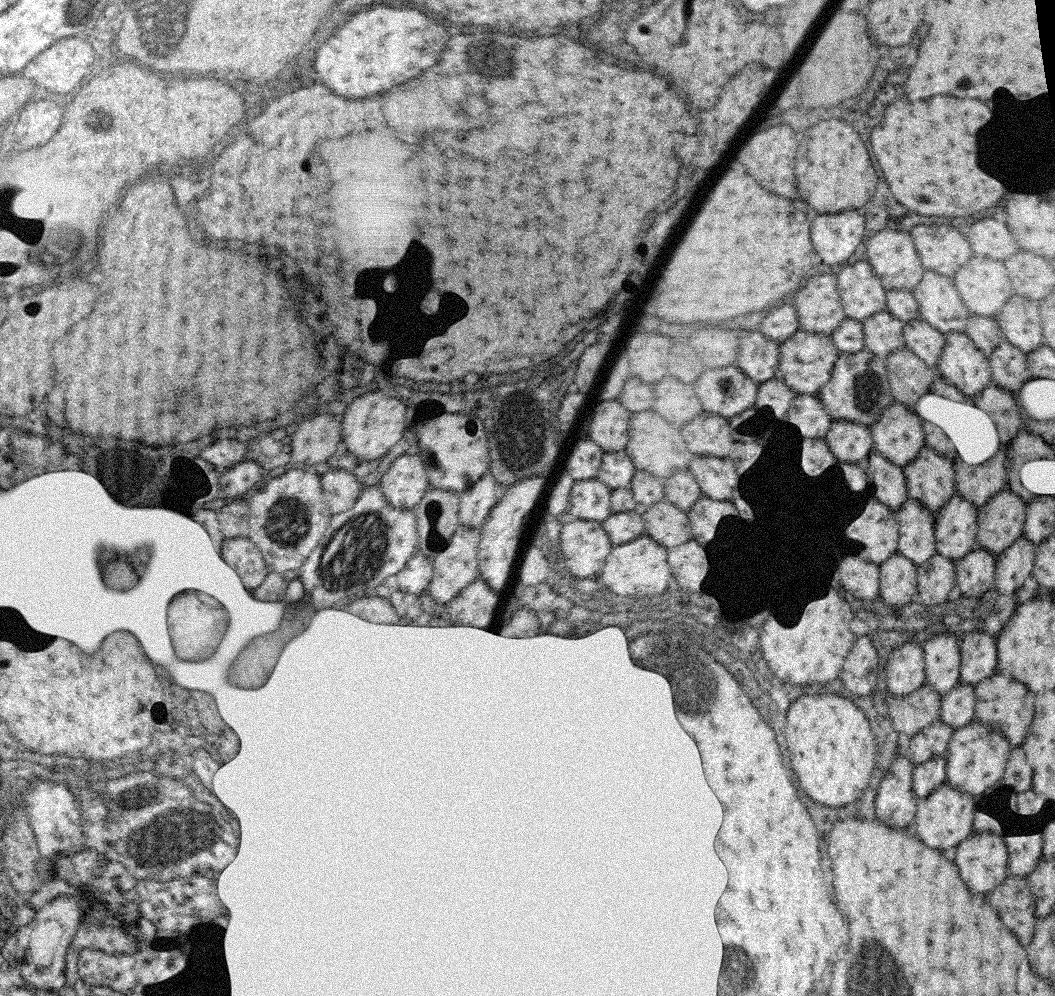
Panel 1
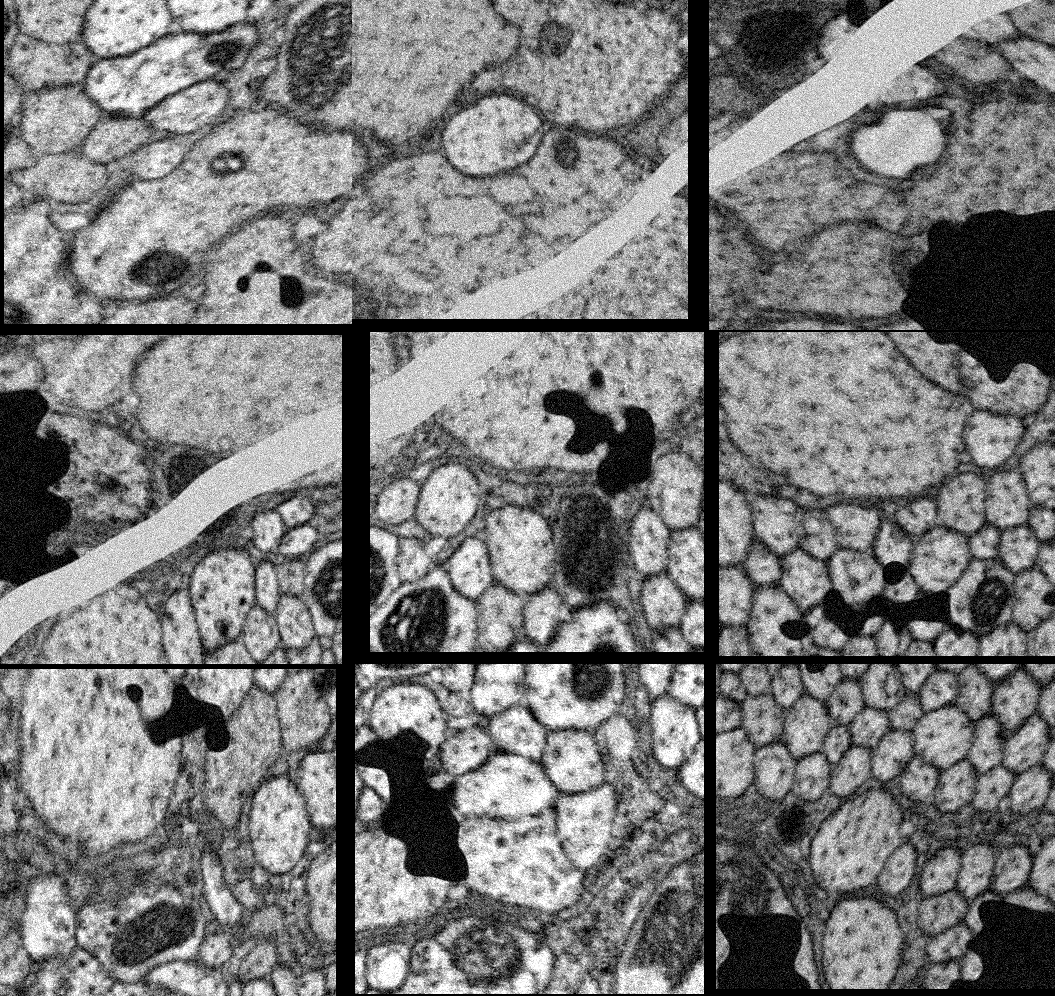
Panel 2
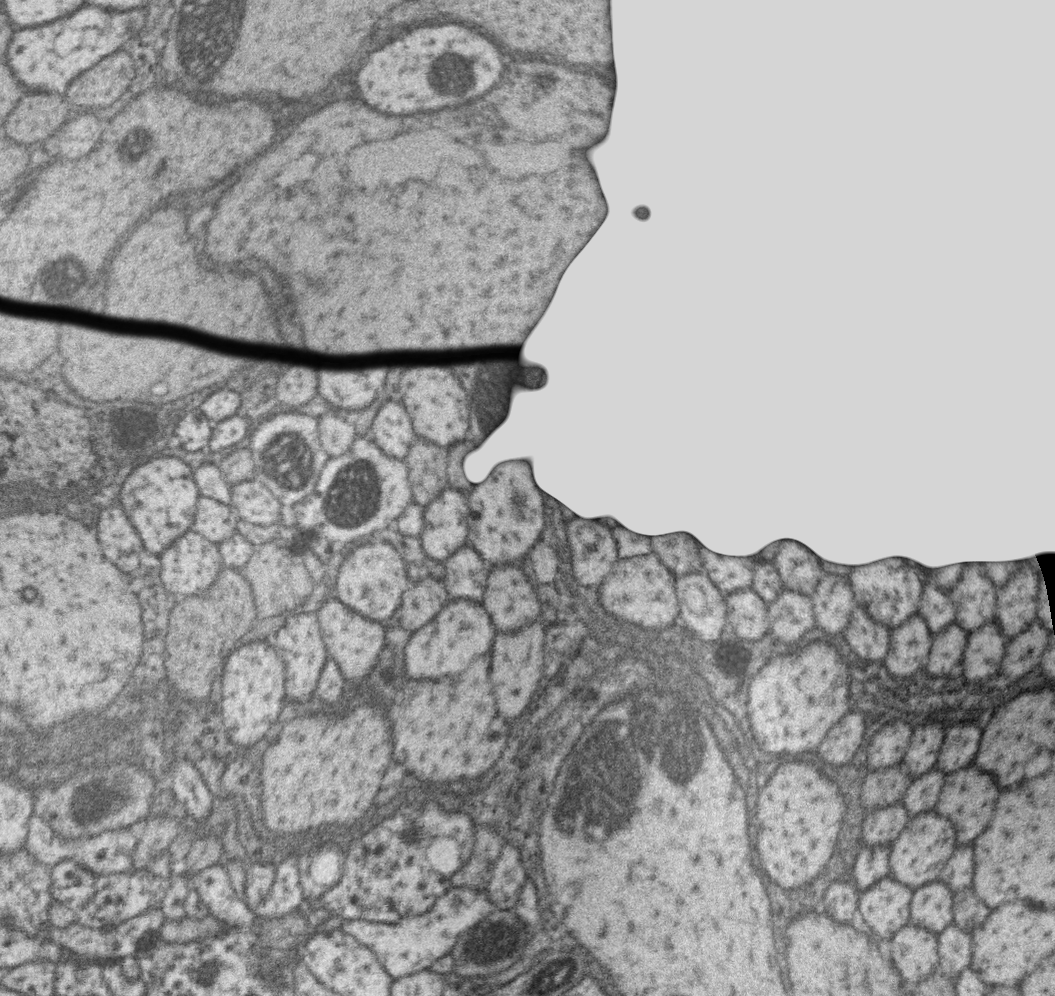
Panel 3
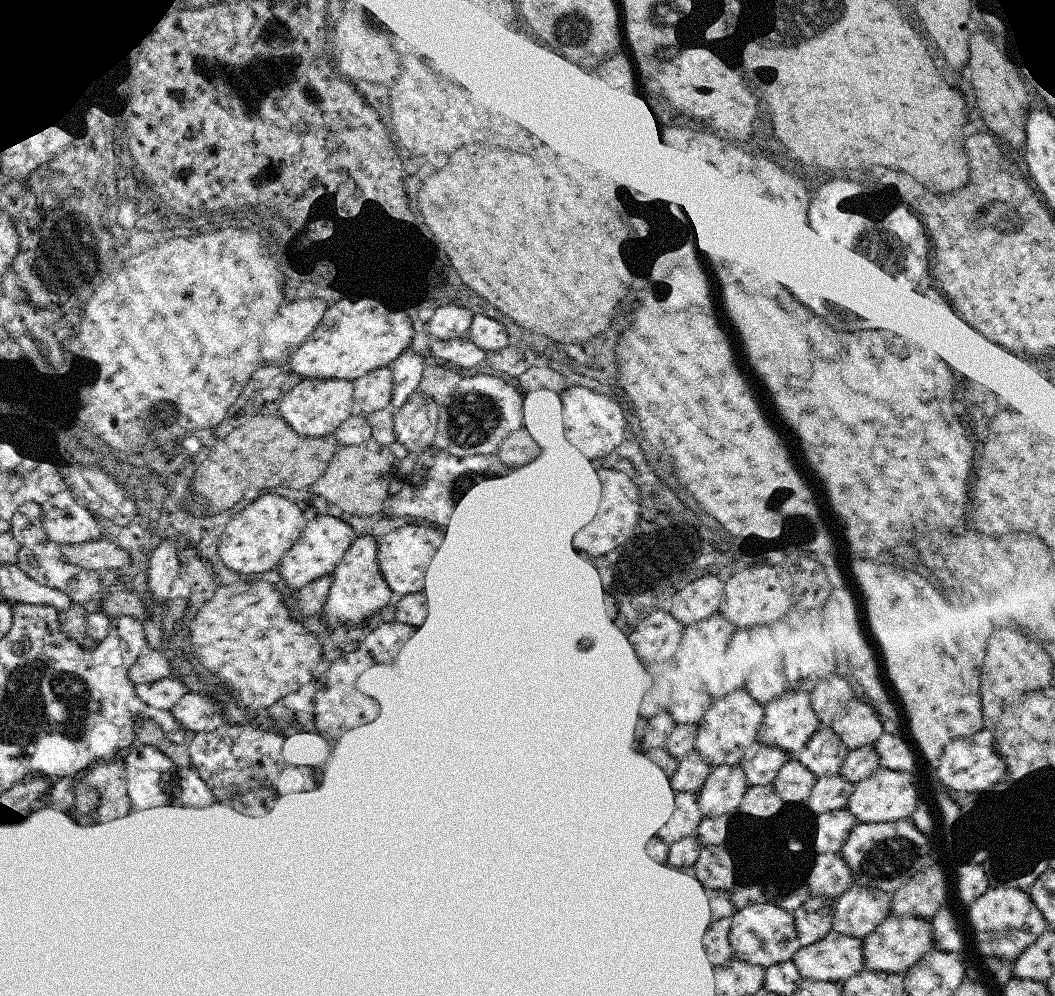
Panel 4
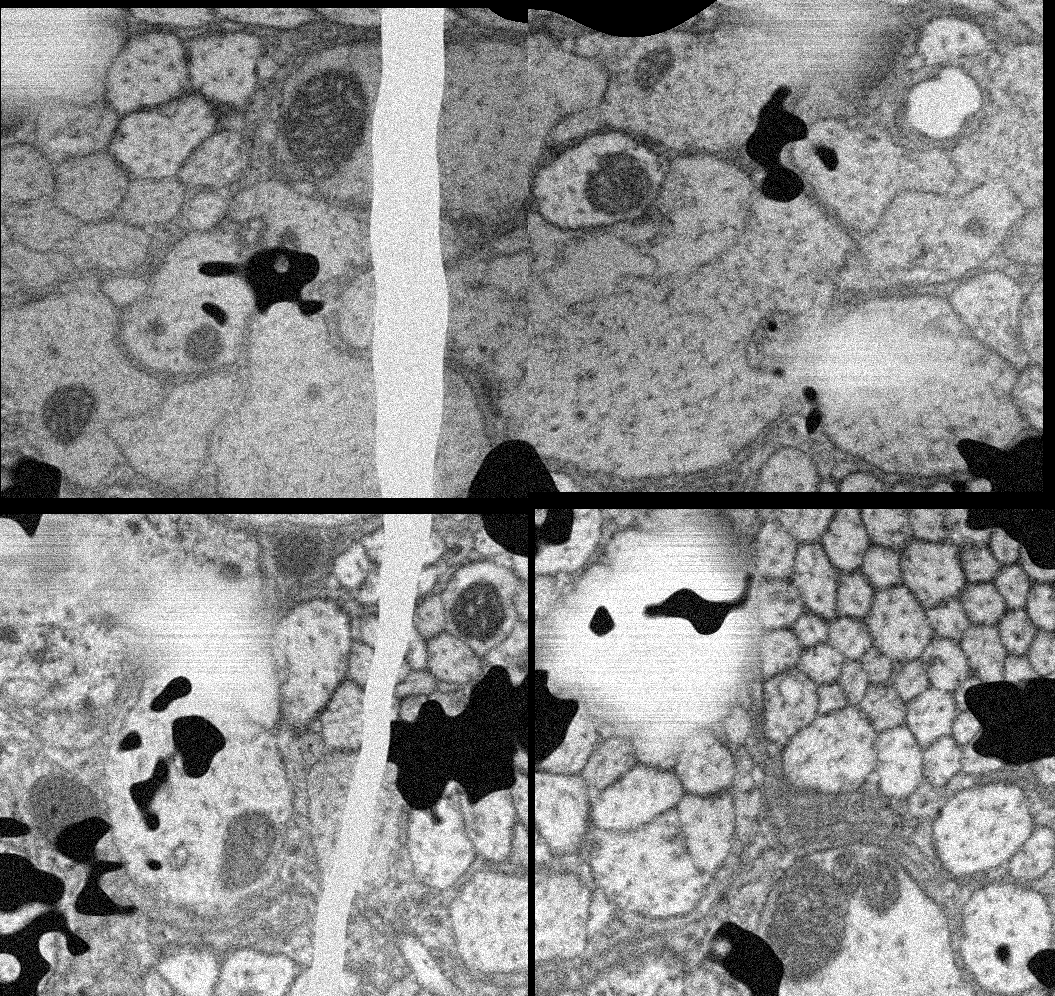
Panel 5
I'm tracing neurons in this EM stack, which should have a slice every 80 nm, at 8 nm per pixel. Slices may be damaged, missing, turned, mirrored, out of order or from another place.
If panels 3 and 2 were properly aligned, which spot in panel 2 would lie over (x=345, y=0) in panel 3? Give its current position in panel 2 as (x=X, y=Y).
(x=436, y=59)

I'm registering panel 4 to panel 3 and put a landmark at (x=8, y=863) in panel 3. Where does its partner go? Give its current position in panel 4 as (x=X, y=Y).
(x=3, y=461)

